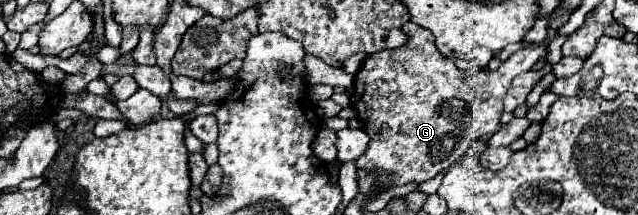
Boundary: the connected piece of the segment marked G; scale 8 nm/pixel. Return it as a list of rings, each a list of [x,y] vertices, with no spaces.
[[[406,23],[404,33],[408,35],[408,43],[398,49],[384,49],[378,53],[372,53],[364,59],[362,69],[354,77],[354,89],[350,95],[350,105],[354,107],[358,119],[362,121],[370,145],[368,149],[358,157],[356,165],[366,171],[376,171],[380,177],[378,181],[384,185],[400,187],[406,183],[422,183],[432,179],[438,173],[446,173],[456,161],[462,159],[462,155],[468,151],[472,141],[492,135],[500,123],[500,117],[504,113],[504,95],[512,83],[512,79],[520,73],[526,73],[532,69],[538,59],[548,55],[550,37],[540,41],[536,47],[526,47],[510,55],[496,71],[478,71],[478,73],[462,73],[448,57],[444,57],[434,41],[432,33],[428,29],[420,29],[420,25]]]

